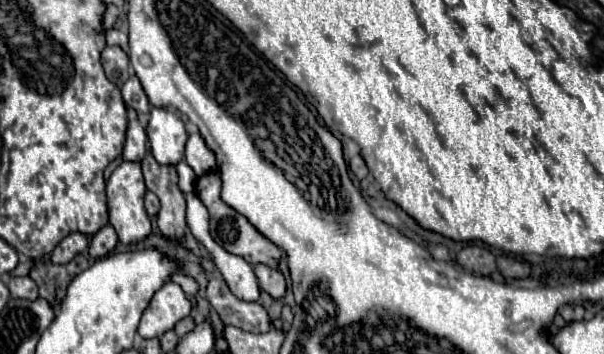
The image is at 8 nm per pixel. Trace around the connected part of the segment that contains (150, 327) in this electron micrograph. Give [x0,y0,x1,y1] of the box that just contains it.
[137,282,191,338]

